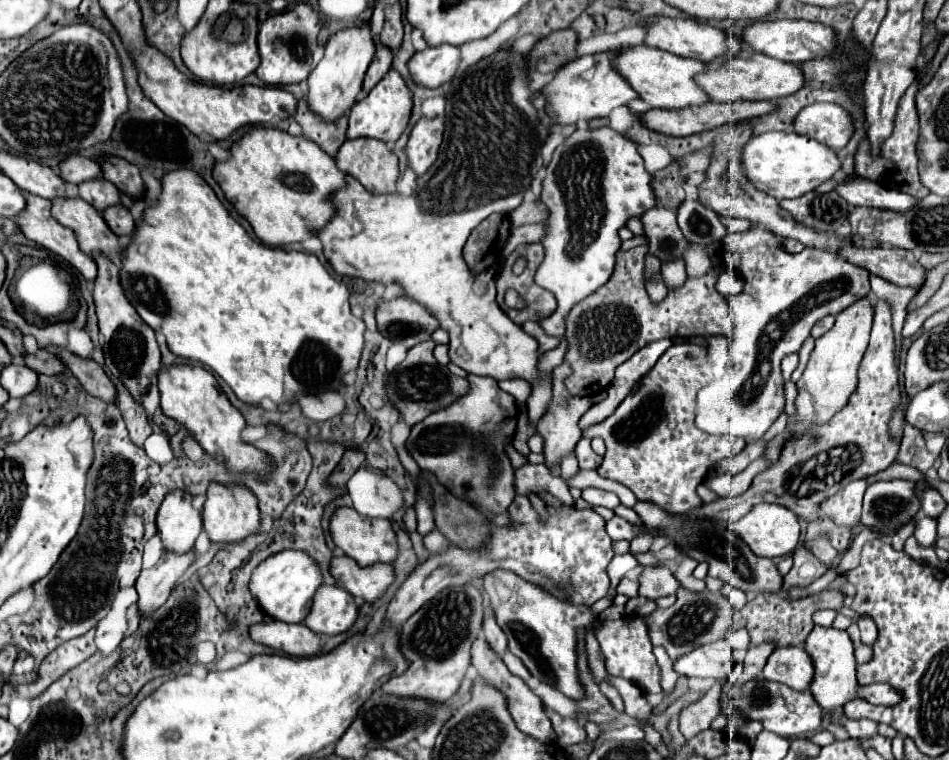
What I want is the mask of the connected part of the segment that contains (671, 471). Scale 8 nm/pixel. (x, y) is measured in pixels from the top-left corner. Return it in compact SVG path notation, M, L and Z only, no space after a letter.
M676 343L676 345L672 345L672 347L670 347L670 349L668 349L668 351L666 351L666 353L664 353L664 355L662 355L662 357L660 357L660 359L658 359L658 363L656 363L656 365L654 365L654 367L652 367L652 369L650 369L650 371L648 371L648 373L646 373L646 375L644 375L644 377L642 377L642 379L640 379L640 381L638 381L638 383L636 383L636 385L634 385L634 387L632 387L632 391L630 391L630 393L628 393L628 397L626 397L626 399L624 399L624 401L622 401L622 403L620 403L620 405L618 405L618 407L616 407L616 411L614 411L614 413L612 413L612 415L610 415L610 417L606 417L606 419L604 419L604 421L600 421L600 423L596 423L596 425L590 425L590 427L586 427L586 429L584 429L584 431L582 431L582 433L584 433L584 437L590 437L590 439L592 439L592 437L602 437L602 439L604 439L604 443L606 443L606 455L604 455L604 463L602 463L602 465L600 465L600 467L598 467L598 475L600 475L600 477L606 477L606 479L612 479L612 481L618 481L618 483L622 483L622 485L626 485L626 487L628 487L628 489L630 489L630 491L632 491L632 493L634 493L634 495L636 495L636 499L638 499L638 501L648 501L648 503L654 503L654 505L660 505L660 509L668 509L668 511L670 511L670 513L680 513L680 515L682 515L682 513L688 513L688 511L692 511L692 509L696 509L696 507L700 507L700 505L702 505L702 499L700 499L700 497L698 497L698 493L696 493L696 487L698 487L698 485L700 485L700 483L702 483L702 481L704 481L704 475L706 475L706 473L708 473L708 469L710 469L710 467L714 467L714 465L716 465L716 463L720 463L720 461L722 461L722 459L726 459L726 457L730 457L730 455L732 455L732 445L734 445L734 439L732 439L732 437L720 437L720 435L706 435L706 433L704 433L704 431L700 431L700 429L698 429L698 427L696 427L696 415L695 415L695 425L694 425L694 411L696 411L696 409L698 409L698 393L700 393L700 389L704 389L704 387L706 387L706 391L714 391L714 403L715 403L715 394L722 394L722 389L723 389L723 386L727 386L727 382L728 382L728 377L726 377L726 373L728 373L728 369L730 369L730 365L732 365L732 357L730 357L730 363L729 363L729 364L728 364L728 365L726 365L726 363L725 363L725 361L720 361L720 363L712 363L712 361L710 361L710 357L708 357L708 353L706 353L706 349L702 349L702 347L698 347L698 345L692 345L692 343Z

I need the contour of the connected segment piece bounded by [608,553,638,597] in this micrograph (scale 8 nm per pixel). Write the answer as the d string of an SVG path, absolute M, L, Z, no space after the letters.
M626 553L626 555L614 555L614 559L610 561L608 565L608 577L610 577L610 591L608 591L608 597L614 597L616 595L616 585L620 581L620 577L624 577L630 569L634 569L638 565L636 557Z

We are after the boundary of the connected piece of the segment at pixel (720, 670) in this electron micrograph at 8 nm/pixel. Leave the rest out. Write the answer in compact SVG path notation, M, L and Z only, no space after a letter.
M726 639L702 645L674 663L674 671L686 677L728 679L734 667L732 647Z

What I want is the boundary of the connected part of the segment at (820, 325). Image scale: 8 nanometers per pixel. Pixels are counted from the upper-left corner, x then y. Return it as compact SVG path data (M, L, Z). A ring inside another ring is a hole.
M830 315L830 317L820 319L820 321L812 327L812 337L814 337L814 339L822 337L826 331L830 331L830 329L832 329L832 325L834 325L834 317L832 317L832 315Z

